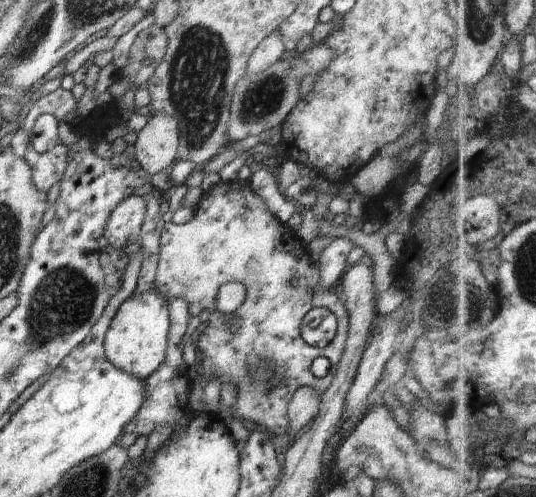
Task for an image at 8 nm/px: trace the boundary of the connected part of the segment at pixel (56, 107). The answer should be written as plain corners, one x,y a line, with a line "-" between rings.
60,87
31,104
26,117
23,119
23,125
30,135
35,121
42,114
52,114
56,119
64,120
67,113
75,109
77,109
77,99
74,98
71,90

